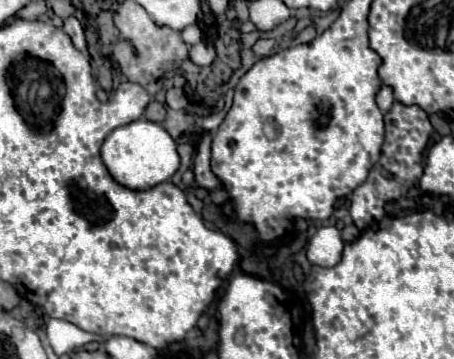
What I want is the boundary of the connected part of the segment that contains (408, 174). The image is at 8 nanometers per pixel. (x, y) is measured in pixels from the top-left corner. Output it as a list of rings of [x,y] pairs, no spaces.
[[[398,101],[390,107],[390,111],[384,115],[386,123],[386,141],[382,145],[382,159],[370,169],[368,179],[352,192],[352,205],[350,205],[350,217],[352,223],[362,231],[376,221],[384,217],[384,205],[388,201],[396,201],[398,197],[404,197],[408,189],[422,177],[422,151],[426,149],[428,137],[432,133],[432,125],[428,121],[426,111],[412,105],[406,107]]]

